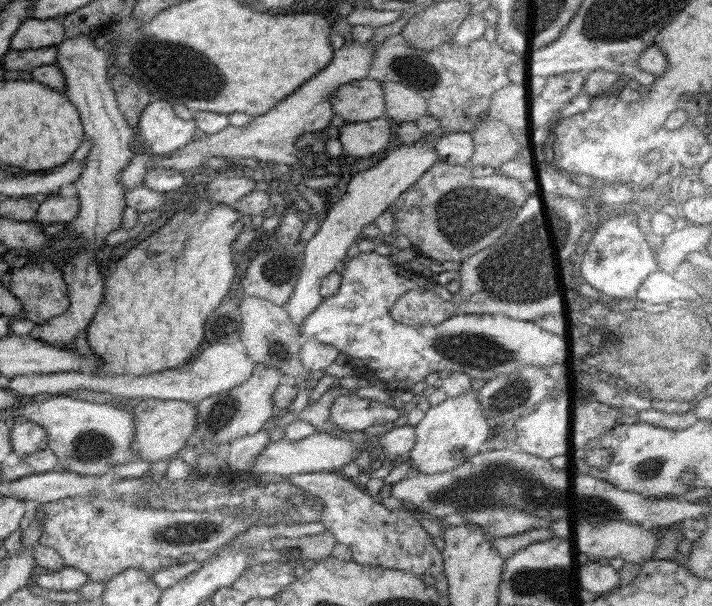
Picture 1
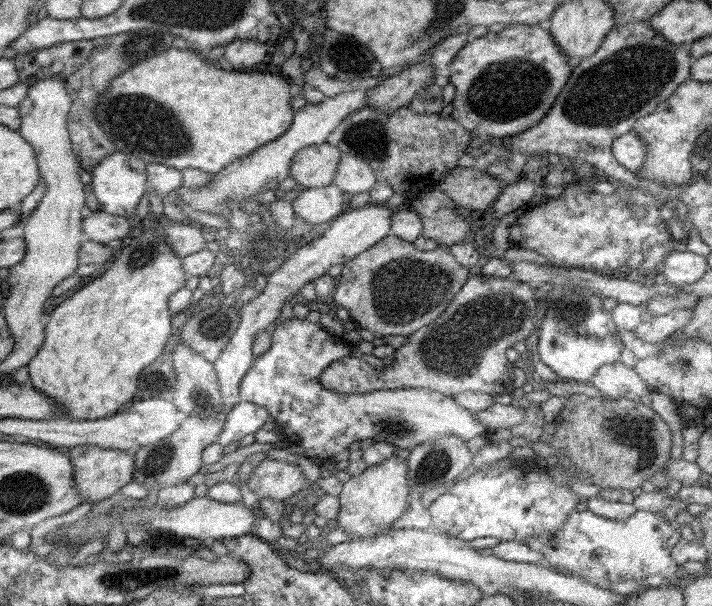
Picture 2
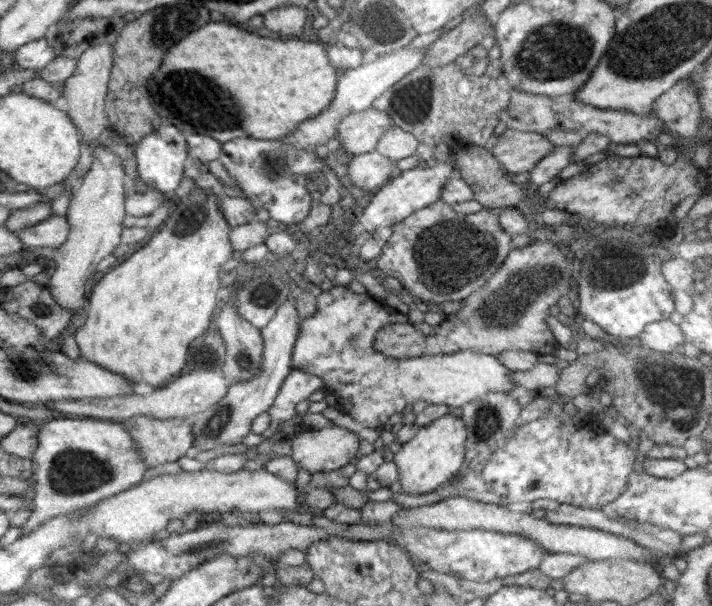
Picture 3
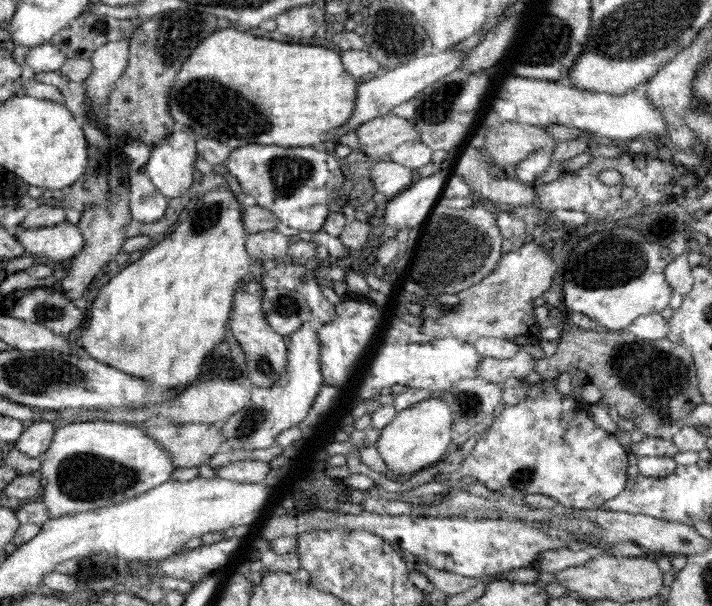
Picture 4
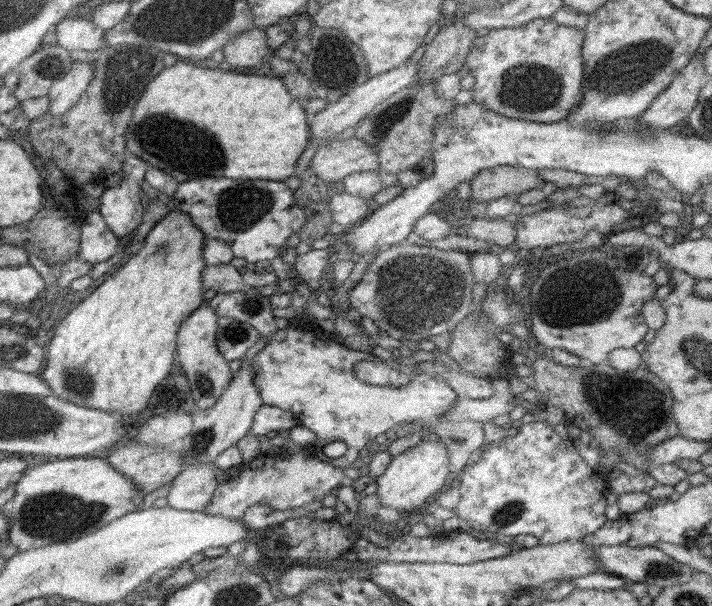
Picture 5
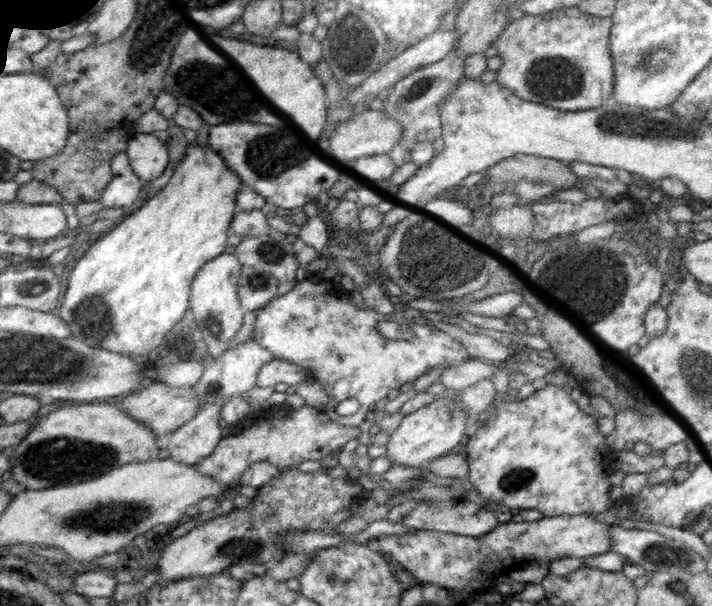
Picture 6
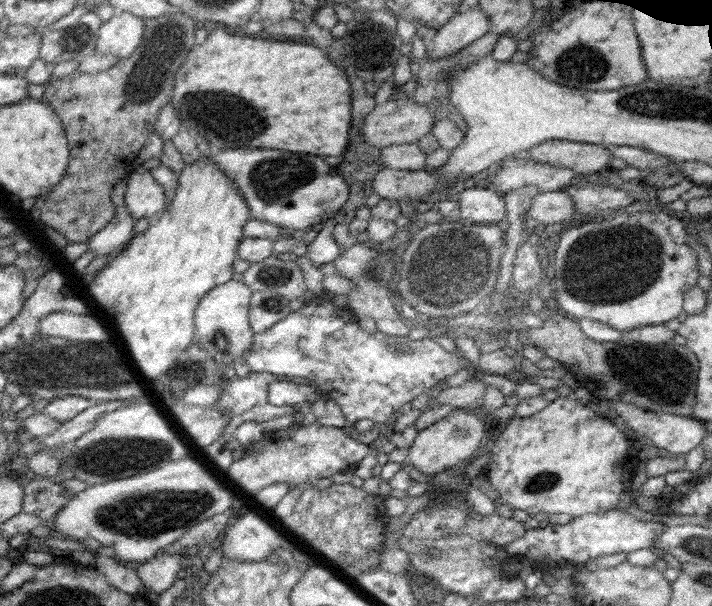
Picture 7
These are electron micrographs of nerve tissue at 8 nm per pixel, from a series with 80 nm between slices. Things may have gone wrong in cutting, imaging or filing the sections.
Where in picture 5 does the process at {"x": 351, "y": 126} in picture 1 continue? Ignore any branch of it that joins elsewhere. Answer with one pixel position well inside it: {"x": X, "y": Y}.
{"x": 348, "y": 211}

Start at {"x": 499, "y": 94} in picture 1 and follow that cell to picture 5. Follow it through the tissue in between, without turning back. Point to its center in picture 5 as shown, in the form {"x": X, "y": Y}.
{"x": 488, "y": 185}

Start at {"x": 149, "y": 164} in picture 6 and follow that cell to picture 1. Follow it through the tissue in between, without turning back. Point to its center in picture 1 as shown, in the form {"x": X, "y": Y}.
{"x": 166, "y": 127}

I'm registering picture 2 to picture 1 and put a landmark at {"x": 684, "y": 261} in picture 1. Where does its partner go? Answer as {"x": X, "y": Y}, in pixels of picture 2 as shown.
{"x": 640, "y": 353}

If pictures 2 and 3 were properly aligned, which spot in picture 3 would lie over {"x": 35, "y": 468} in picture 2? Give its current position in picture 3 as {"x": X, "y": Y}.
{"x": 86, "y": 444}

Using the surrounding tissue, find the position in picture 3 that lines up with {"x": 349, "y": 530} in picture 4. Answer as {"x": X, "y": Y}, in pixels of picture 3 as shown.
{"x": 370, "y": 541}

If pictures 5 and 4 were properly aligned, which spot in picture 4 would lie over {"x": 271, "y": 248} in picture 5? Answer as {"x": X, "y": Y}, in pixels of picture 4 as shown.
{"x": 321, "y": 218}

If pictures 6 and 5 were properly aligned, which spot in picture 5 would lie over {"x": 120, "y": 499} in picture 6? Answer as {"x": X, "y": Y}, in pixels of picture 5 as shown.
{"x": 124, "y": 550}

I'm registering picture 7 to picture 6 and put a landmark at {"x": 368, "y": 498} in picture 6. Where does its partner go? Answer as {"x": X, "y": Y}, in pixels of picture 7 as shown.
{"x": 386, "y": 513}

